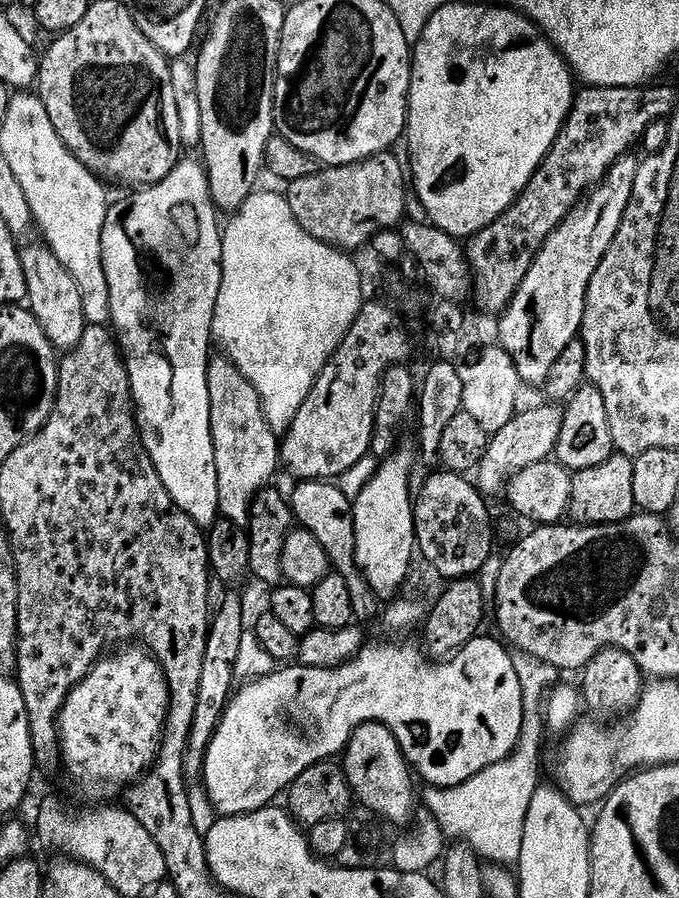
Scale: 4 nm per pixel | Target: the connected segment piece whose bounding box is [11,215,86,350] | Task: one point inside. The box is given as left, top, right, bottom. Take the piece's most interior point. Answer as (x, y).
(56, 300)

